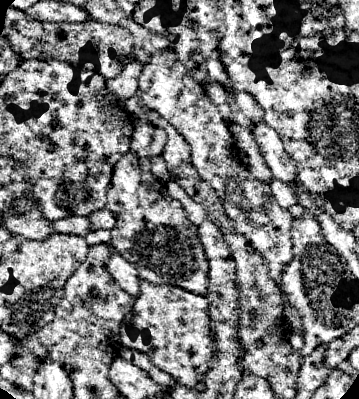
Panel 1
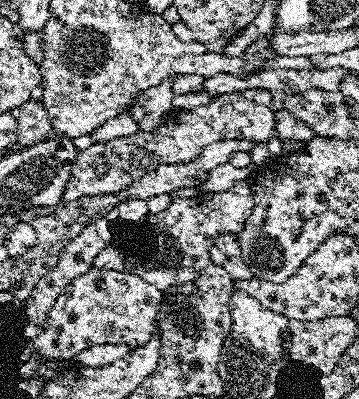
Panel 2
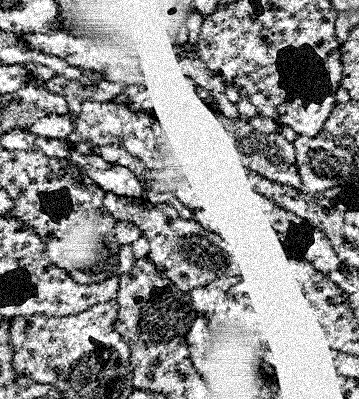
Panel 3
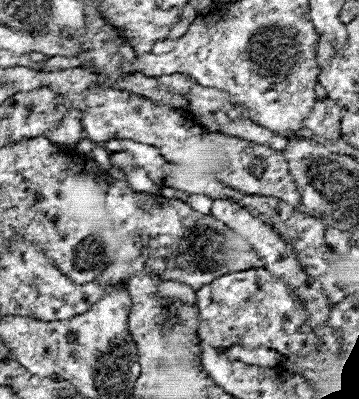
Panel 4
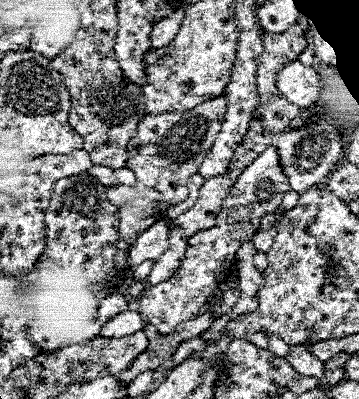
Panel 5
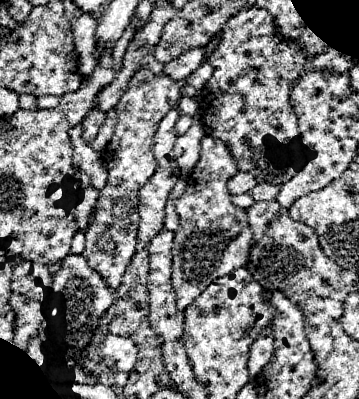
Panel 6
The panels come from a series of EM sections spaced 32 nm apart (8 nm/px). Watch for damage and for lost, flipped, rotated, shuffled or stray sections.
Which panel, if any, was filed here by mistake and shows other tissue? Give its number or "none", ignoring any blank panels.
none

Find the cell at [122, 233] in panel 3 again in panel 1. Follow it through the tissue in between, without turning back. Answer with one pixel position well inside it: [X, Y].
[102, 219]

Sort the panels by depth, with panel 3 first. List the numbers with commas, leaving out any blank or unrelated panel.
3, 5, 6, 2, 4, 1

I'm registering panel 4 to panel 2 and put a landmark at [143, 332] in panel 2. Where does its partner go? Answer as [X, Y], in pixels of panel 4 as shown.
[215, 332]

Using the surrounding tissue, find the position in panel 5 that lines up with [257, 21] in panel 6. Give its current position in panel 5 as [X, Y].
[39, 334]

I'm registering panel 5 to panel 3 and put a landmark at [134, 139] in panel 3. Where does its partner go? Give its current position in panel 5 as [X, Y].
[191, 271]

